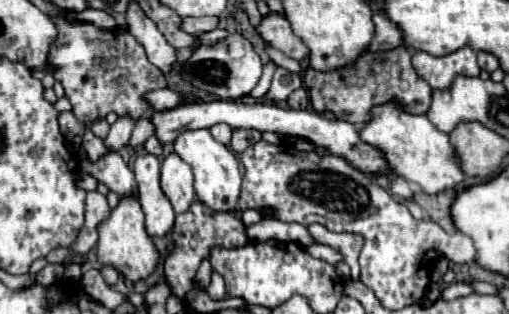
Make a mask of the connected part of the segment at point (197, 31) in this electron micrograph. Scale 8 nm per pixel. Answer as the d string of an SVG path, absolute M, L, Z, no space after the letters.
M205 16L205 18L183 18L183 32L201 36L203 32L211 32L217 28L219 18L215 16Z

